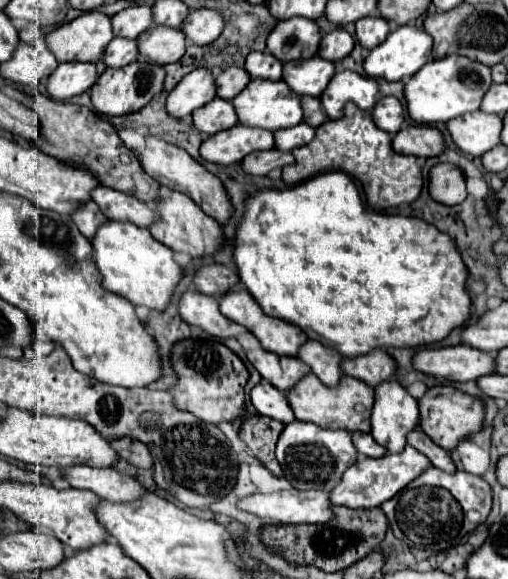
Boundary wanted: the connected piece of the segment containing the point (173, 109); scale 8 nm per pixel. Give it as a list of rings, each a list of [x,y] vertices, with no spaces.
[[[196,69],[188,73],[168,95],[166,109],[172,117],[184,119],[194,109],[210,103],[216,97],[214,77],[208,69]]]

